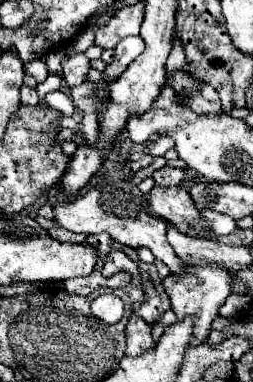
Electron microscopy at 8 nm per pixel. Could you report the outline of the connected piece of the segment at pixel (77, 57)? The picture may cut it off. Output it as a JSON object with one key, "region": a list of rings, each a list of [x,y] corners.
{"region":[[[74,54],[74,56],[64,56],[62,60],[62,68],[64,68],[64,80],[70,88],[86,82],[86,74],[90,70],[90,60],[86,58],[86,54]]]}

